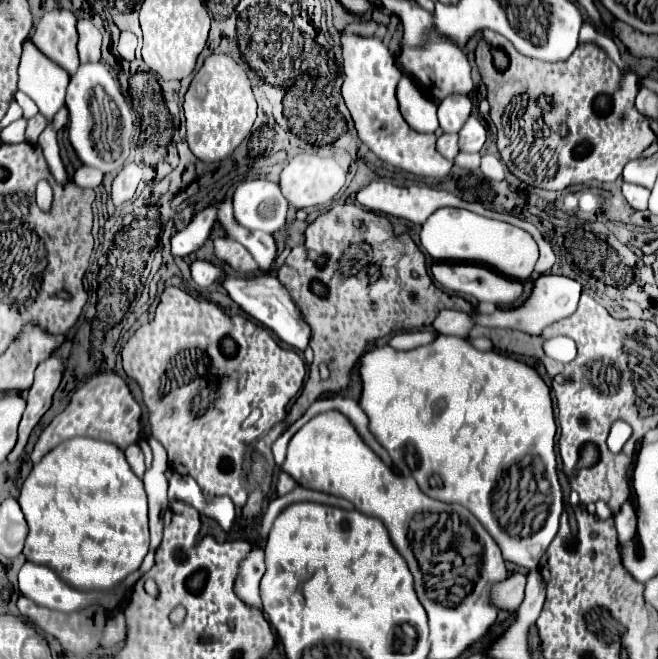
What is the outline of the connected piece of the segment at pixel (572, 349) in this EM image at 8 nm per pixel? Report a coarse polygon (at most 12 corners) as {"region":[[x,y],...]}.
{"region":[[570,337],[544,341],[544,353],[560,363],[576,359]]}

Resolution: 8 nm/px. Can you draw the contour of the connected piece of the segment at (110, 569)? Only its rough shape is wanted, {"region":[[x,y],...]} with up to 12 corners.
{"region":[[98,439],[21,486],[24,557],[110,591],[149,551],[142,477]]}

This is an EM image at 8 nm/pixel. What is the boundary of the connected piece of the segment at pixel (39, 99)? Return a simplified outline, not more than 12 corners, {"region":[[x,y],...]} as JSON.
{"region":[[22,43],[18,89],[48,123],[64,107],[70,75]]}

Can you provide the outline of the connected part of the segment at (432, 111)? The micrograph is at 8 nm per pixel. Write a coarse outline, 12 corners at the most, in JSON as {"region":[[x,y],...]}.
{"region":[[410,77],[396,99],[406,123],[420,133],[438,129],[436,105]]}

